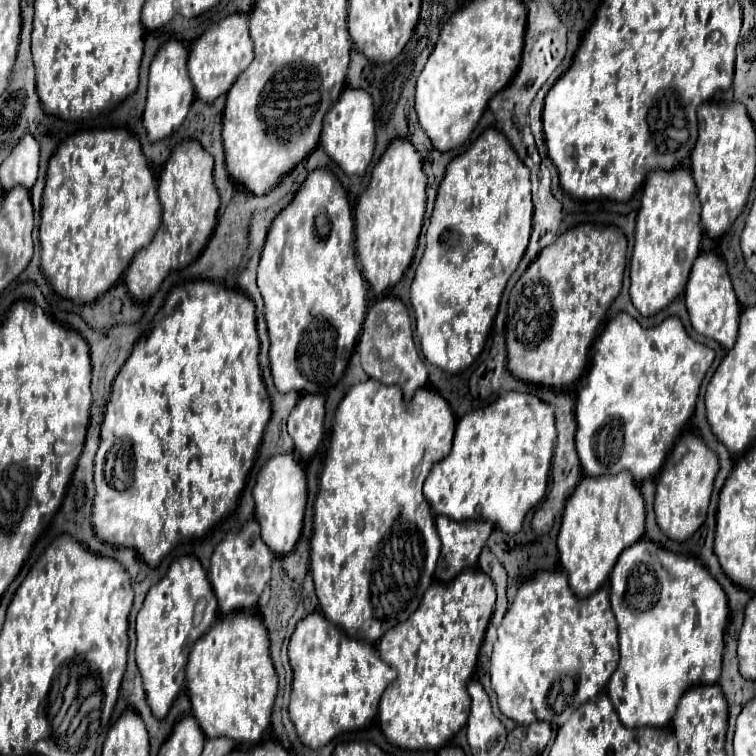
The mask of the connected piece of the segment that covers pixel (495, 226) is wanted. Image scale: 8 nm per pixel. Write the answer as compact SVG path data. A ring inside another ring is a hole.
M488 127L466 153L452 159L446 167L426 231L426 251L420 265L416 267L416 275L410 287L410 303L416 322L415 341L420 345L426 361L442 367L448 373L464 371L474 363L486 343L502 291L526 251L530 231L530 171L518 159L508 139L494 127Z

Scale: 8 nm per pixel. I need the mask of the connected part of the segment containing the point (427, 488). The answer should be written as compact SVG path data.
M510 391L484 409L472 409L458 421L452 451L442 461L432 465L430 475L424 483L424 497L430 503L432 511L438 515L452 517L454 521L488 519L502 531L514 535L520 531L528 509L534 507L534 503L538 503L546 491L554 441L554 407L536 395Z

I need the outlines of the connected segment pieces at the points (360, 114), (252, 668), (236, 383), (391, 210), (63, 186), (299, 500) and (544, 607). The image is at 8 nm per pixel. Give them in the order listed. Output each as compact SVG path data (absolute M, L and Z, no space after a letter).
M346 87L342 91L338 101L324 117L320 143L324 145L330 159L336 161L346 175L364 175L374 153L374 107L372 97L364 89Z
M232 611L232 615L220 615L216 623L192 645L186 663L186 689L192 703L192 713L206 737L230 737L236 743L258 743L270 725L272 707L276 701L278 677L270 659L268 629L254 613Z
M190 281L176 285L168 297L164 307L158 311L156 319L152 321L152 329L134 345L128 361L122 365L116 381L112 383L112 395L106 403L102 433L100 433L100 449L96 453L94 465L94 485L96 497L92 505L92 525L100 541L106 541L116 547L132 547L136 549L150 567L160 565L164 555L184 537L202 537L218 523L222 517L232 513L238 505L238 497L244 489L244 479L254 463L254 455L258 451L264 427L270 417L270 397L266 385L260 375L258 365L258 335L256 335L256 319L254 319L254 301L240 293L238 289L228 289L218 281Z
M392 139L380 161L374 165L370 185L360 195L354 209L358 259L374 295L380 295L388 287L394 287L412 263L424 223L424 213L426 173L422 169L420 153L414 145L410 145L408 139Z
M118 127L89 129L70 135L58 145L48 163L42 197L42 271L52 289L64 299L92 303L118 281L134 253L152 241L160 227L160 217L162 209L156 195L156 177L136 135Z
M280 453L266 461L260 469L256 485L252 489L254 495L254 517L260 523L264 543L276 553L288 553L296 545L302 521L304 521L304 507L306 507L306 475L304 467L296 461L294 453Z
M562 569L536 571L528 581L518 587L518 593L508 607L500 629L498 641L490 657L492 687L498 695L500 711L520 725L532 721L548 721L562 725L584 703L600 693L618 665L618 629L610 609L608 589L600 587L586 599L578 599L568 589L568 577Z

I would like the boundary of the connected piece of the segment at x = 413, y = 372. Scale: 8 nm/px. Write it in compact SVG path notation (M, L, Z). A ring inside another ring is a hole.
M394 295L382 297L368 309L356 349L360 353L362 369L366 371L366 375L384 385L398 385L404 393L404 399L410 399L416 389L420 389L428 383L426 363L420 357L416 345L414 345L414 339L412 339L408 309Z

